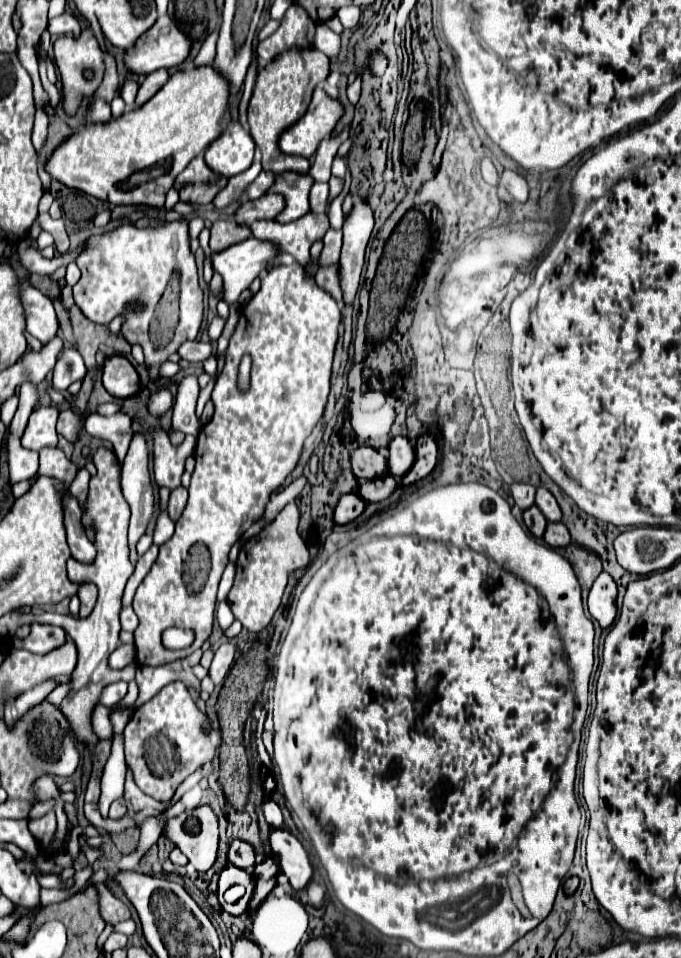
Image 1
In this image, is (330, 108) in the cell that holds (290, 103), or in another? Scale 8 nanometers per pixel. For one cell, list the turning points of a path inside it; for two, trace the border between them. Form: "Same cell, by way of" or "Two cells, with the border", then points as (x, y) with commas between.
Two cells, with the border (279, 141), (281, 134), (291, 128), (291, 126), (294, 126), (305, 115), (311, 103), (314, 89), (321, 86)

